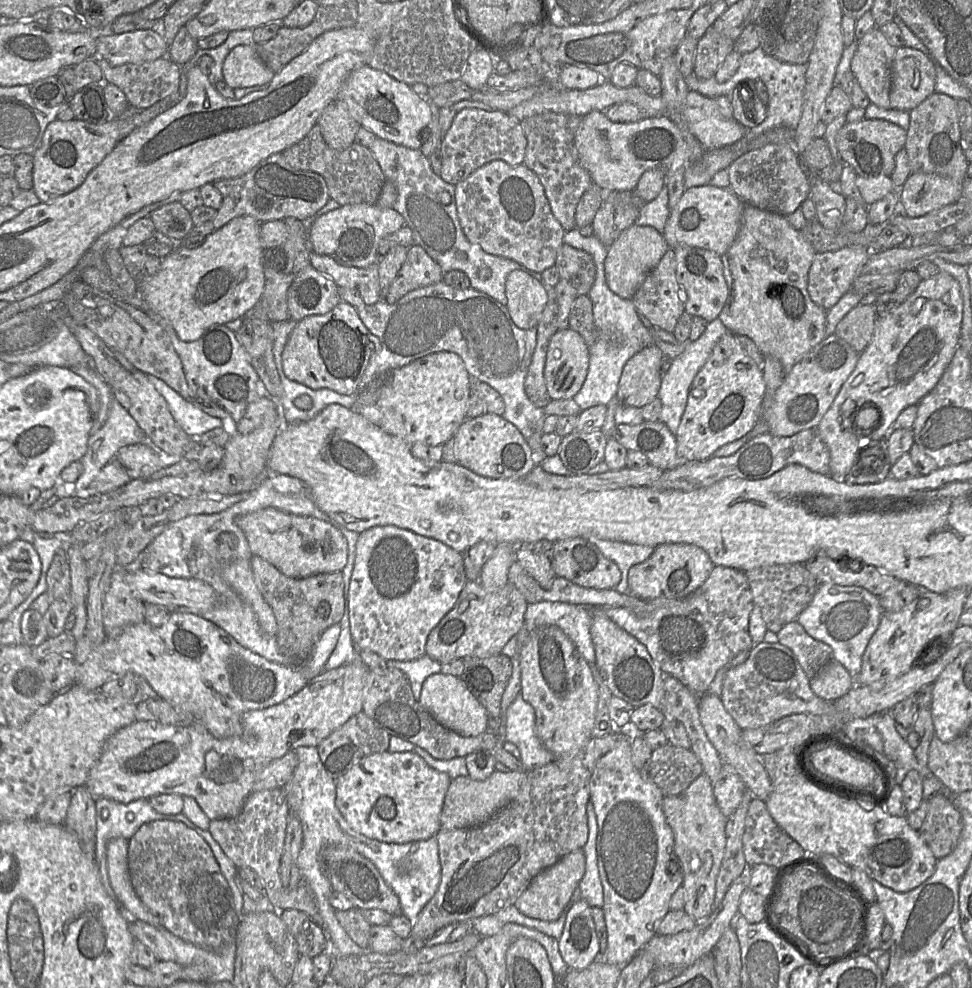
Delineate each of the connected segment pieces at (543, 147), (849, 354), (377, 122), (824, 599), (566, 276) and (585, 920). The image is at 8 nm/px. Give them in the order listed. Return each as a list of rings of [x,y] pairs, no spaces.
[[[544,113],[521,121],[527,138],[524,164],[539,178],[549,201],[551,211],[565,231],[576,228],[575,214],[582,195],[592,185],[589,172],[581,164],[574,134],[579,118],[560,113]]]
[[[834,333],[826,336],[790,370],[785,372],[781,385],[775,391],[772,404],[765,412],[768,433],[775,436],[792,436],[801,430],[816,428],[841,386],[854,370],[859,354]]]
[[[369,65],[357,68],[348,76],[337,99],[345,102],[350,115],[377,137],[412,149],[422,146],[423,133],[434,114],[432,103],[415,93],[410,85]]]
[[[819,584],[812,601],[796,621],[809,636],[827,644],[833,652],[833,659],[841,663],[854,679],[861,671],[862,656],[882,614],[879,597],[864,588]]]
[[[563,243],[558,250],[556,263],[560,279],[570,283],[578,295],[588,295],[596,276],[592,256],[575,247]]]
[[[578,900],[569,909],[558,942],[569,970],[584,969],[595,960],[601,960],[591,907],[585,900]]]

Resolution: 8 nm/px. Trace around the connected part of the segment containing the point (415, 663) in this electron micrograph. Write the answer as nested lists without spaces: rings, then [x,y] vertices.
[[[427,655],[410,661],[387,660],[387,665],[407,675],[416,701],[420,700],[424,681],[433,674],[441,673],[441,664]]]

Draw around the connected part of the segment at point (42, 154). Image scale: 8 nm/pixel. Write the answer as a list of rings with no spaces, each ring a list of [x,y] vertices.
[[[177,93],[142,109],[127,118],[114,118],[103,123],[90,123],[72,119],[55,119],[46,128],[40,146],[33,153],[33,188],[40,202],[48,202],[79,187],[88,173],[113,150],[113,148],[135,129],[149,123],[161,113],[178,103]]]

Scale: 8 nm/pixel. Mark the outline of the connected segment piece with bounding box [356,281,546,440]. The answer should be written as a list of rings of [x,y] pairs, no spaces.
[[[440,281],[435,284],[431,284],[428,286],[424,286],[424,287],[412,290],[406,295],[404,295],[401,299],[399,299],[394,304],[389,304],[382,298],[381,300],[379,300],[378,302],[374,304],[370,304],[370,305],[365,304],[364,306],[359,306],[356,309],[363,324],[367,327],[367,329],[372,334],[374,334],[375,336],[379,338],[380,343],[381,343],[379,351],[375,352],[371,356],[370,362],[358,385],[358,390],[369,385],[378,375],[382,375],[383,373],[387,373],[393,369],[403,367],[420,357],[423,357],[425,355],[435,353],[435,352],[449,351],[449,352],[456,353],[463,360],[466,366],[466,369],[472,378],[476,378],[482,382],[487,383],[488,385],[490,385],[492,388],[494,388],[496,391],[499,392],[499,394],[501,395],[505,403],[505,411],[502,417],[506,419],[507,421],[511,422],[514,426],[516,426],[526,440],[530,438],[532,434],[534,433],[535,424],[538,421],[543,421],[545,419],[546,414],[544,412],[544,408],[537,407],[536,405],[534,405],[529,399],[525,391],[525,379],[526,379],[528,369],[531,364],[532,356],[534,354],[536,343],[537,343],[537,327],[533,327],[530,329],[521,329],[517,327],[515,323],[513,322],[506,305],[501,304],[500,302],[498,302],[496,299],[489,296],[488,294],[478,291],[472,287],[469,287],[467,289],[453,288],[445,284],[443,281]]]

